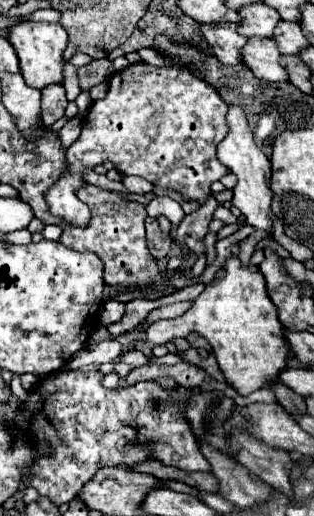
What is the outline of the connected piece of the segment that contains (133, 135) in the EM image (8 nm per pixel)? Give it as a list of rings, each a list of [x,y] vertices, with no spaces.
[[[141,61],[125,67],[123,71],[113,73],[113,77],[109,79],[107,97],[91,105],[83,121],[81,137],[67,149],[71,173],[53,183],[45,193],[45,201],[49,205],[51,215],[65,219],[73,227],[87,227],[91,221],[89,219],[91,213],[87,205],[77,198],[75,189],[77,185],[83,183],[85,167],[95,167],[105,161],[111,161],[115,169],[119,169],[123,175],[139,175],[149,183],[153,183],[155,187],[173,189],[179,195],[183,195],[183,199],[197,201],[201,205],[207,193],[211,193],[209,185],[229,173],[229,169],[225,169],[225,165],[221,165],[215,155],[215,145],[227,133],[227,125],[223,123],[225,113],[227,103],[219,97],[219,93],[209,83],[197,79],[191,73],[183,73],[181,69],[153,67]]]

